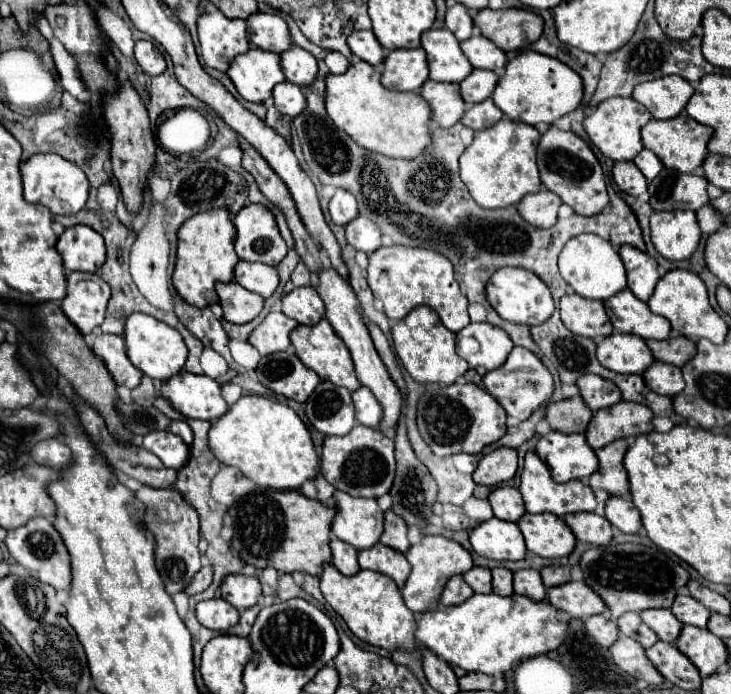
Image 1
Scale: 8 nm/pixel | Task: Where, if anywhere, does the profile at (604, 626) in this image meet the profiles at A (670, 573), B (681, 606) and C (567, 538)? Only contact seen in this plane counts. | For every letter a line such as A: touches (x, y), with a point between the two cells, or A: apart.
A: touches (611, 618)
B: apart
C: apart

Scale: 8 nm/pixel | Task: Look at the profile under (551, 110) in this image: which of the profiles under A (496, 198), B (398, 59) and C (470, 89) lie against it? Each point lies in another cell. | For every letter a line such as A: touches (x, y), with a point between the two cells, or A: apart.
A: touches (518, 122)
B: apart
C: touches (494, 87)

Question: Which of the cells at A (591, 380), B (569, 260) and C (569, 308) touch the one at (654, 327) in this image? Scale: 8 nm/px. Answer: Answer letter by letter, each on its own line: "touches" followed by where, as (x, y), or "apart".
A: apart
B: touches (616, 293)
C: touches (610, 319)

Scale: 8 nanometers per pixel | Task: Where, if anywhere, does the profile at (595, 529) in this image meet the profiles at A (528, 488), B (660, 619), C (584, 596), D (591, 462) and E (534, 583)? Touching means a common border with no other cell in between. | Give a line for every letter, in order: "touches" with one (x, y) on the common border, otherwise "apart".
A: touches (577, 511)
B: apart
C: apart
D: apart
E: apart

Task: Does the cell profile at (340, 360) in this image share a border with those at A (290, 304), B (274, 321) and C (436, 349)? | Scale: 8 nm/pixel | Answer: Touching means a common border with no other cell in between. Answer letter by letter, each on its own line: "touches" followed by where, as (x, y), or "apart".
A: touches (313, 324)
B: touches (289, 336)
C: apart

